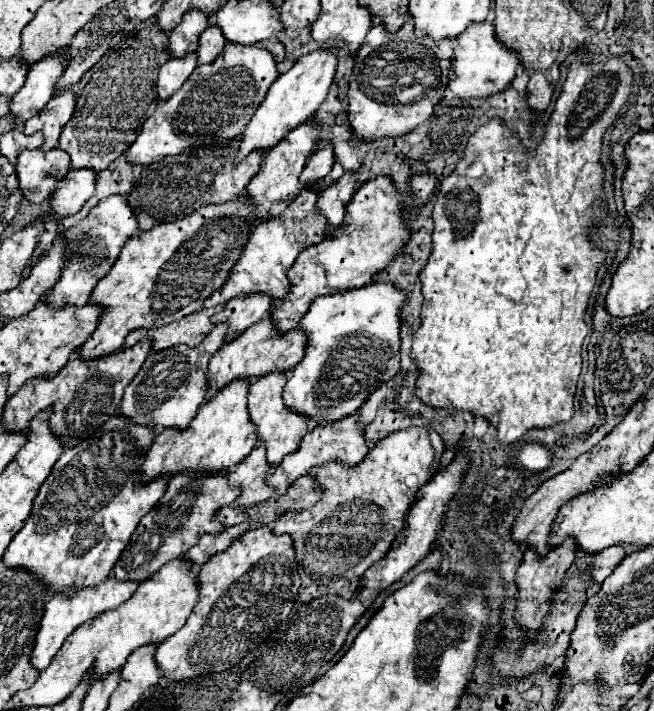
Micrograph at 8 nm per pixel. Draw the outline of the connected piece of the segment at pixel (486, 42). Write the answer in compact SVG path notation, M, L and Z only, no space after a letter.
M474 22L470 28L462 32L462 36L456 38L456 48L454 48L454 62L452 62L452 72L450 72L450 82L448 88L458 96L458 98L476 98L476 96L490 96L506 88L516 74L516 66L520 64L520 56L516 50L502 46L494 24L490 22Z

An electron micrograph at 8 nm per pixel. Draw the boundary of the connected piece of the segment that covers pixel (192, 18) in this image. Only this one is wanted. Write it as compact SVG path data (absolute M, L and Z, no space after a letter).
M198 8L188 10L182 22L170 32L170 44L168 44L170 54L182 58L188 52L194 52L198 46L198 36L206 26L208 26L208 16L202 10Z

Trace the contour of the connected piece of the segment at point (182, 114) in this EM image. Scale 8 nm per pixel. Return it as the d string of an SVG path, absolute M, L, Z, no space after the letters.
M228 42L214 62L196 66L178 92L158 102L156 112L144 122L136 142L126 152L128 160L134 164L152 164L164 156L240 136L278 76L278 64L272 52Z

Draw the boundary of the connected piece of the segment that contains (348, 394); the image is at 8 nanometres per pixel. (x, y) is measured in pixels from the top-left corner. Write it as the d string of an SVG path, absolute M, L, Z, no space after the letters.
M370 282L356 290L336 292L314 300L308 314L300 322L302 330L306 330L308 334L308 348L304 358L288 374L288 382L284 386L286 406L292 406L296 412L308 414L314 424L338 420L338 416L356 412L376 388L380 388L400 370L400 316L406 300L406 292L396 288L392 282Z

